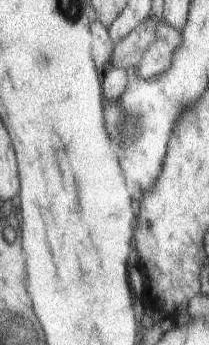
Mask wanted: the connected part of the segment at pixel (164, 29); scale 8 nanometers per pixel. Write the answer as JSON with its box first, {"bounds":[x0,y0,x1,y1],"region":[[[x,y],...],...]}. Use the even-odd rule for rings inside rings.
{"bounds":[137,22,186,79],"region":[[[162,22],[158,43],[144,57],[144,61],[137,69],[139,74],[144,79],[154,79],[158,75],[168,73],[174,67],[176,53],[182,49],[184,41],[186,41],[186,37],[183,30],[167,22]]]}

